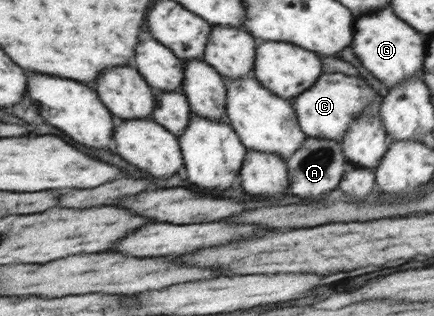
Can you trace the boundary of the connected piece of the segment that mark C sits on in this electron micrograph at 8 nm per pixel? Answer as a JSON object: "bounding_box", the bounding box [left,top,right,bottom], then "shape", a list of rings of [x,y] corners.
{"bounding_box":[292,73,380,142],"shape":[[[324,73],[312,88],[294,97],[292,102],[297,120],[307,137],[341,142],[354,120],[365,115],[380,116],[376,99],[380,101],[378,93],[370,85],[366,85],[362,79],[342,75],[342,73]]]}

